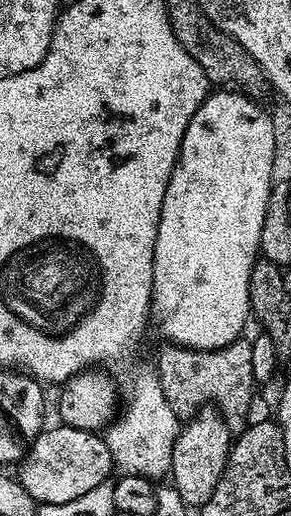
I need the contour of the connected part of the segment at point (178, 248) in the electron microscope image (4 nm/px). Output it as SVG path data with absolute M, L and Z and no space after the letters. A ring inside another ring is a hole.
M219 89L208 94L207 100L199 106L197 113L189 121L185 129L185 137L179 146L179 160L175 162L173 173L169 177L169 185L165 189L165 201L161 205L159 228L155 238L155 252L153 253L153 285L151 286L151 314L150 318L159 322L159 331L164 335L168 344L187 347L197 351L217 351L229 345L244 334L243 326L251 315L249 301L249 277L251 268L260 258L259 242L261 229L265 225L265 209L269 201L269 193L273 186L271 174L275 171L275 123L265 108L259 107L250 95L242 94L234 89Z

